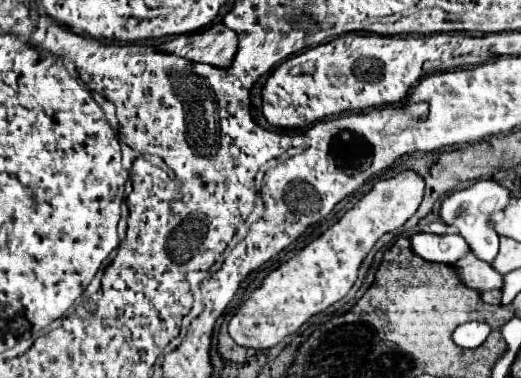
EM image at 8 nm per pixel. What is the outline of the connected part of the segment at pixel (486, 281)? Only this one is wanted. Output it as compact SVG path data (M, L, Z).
M468 251L462 261L454 263L454 269L458 273L458 279L466 285L466 287L474 287L474 291L482 293L482 291L490 291L490 289L498 289L502 291L504 287L504 279L502 275L498 275L490 263L474 257L472 251Z

